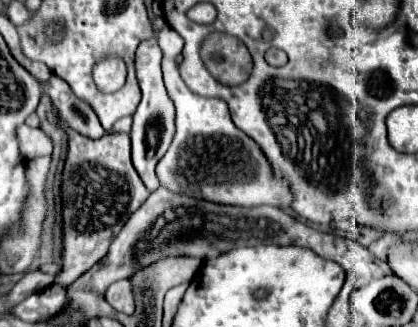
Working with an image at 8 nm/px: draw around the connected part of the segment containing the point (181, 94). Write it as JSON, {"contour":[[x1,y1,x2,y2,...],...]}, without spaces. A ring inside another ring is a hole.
{"contour":[[173,30,159,32,159,46,163,50,163,78,167,94,177,110,175,138,157,164,157,178,161,186,165,186,169,192,209,200,215,204,231,204,245,208,267,204,277,208,289,208,293,200,289,184,279,174,275,182,275,170,271,168,267,156,253,138,249,138,245,132,239,132,239,128,229,116,227,104,219,98,201,98,189,88,185,88,177,70,177,56,183,50,183,38],[191,150,197,150,193,152,197,156,189,156],[203,154,209,154,209,164,205,166,205,170,197,168,201,164]]}

